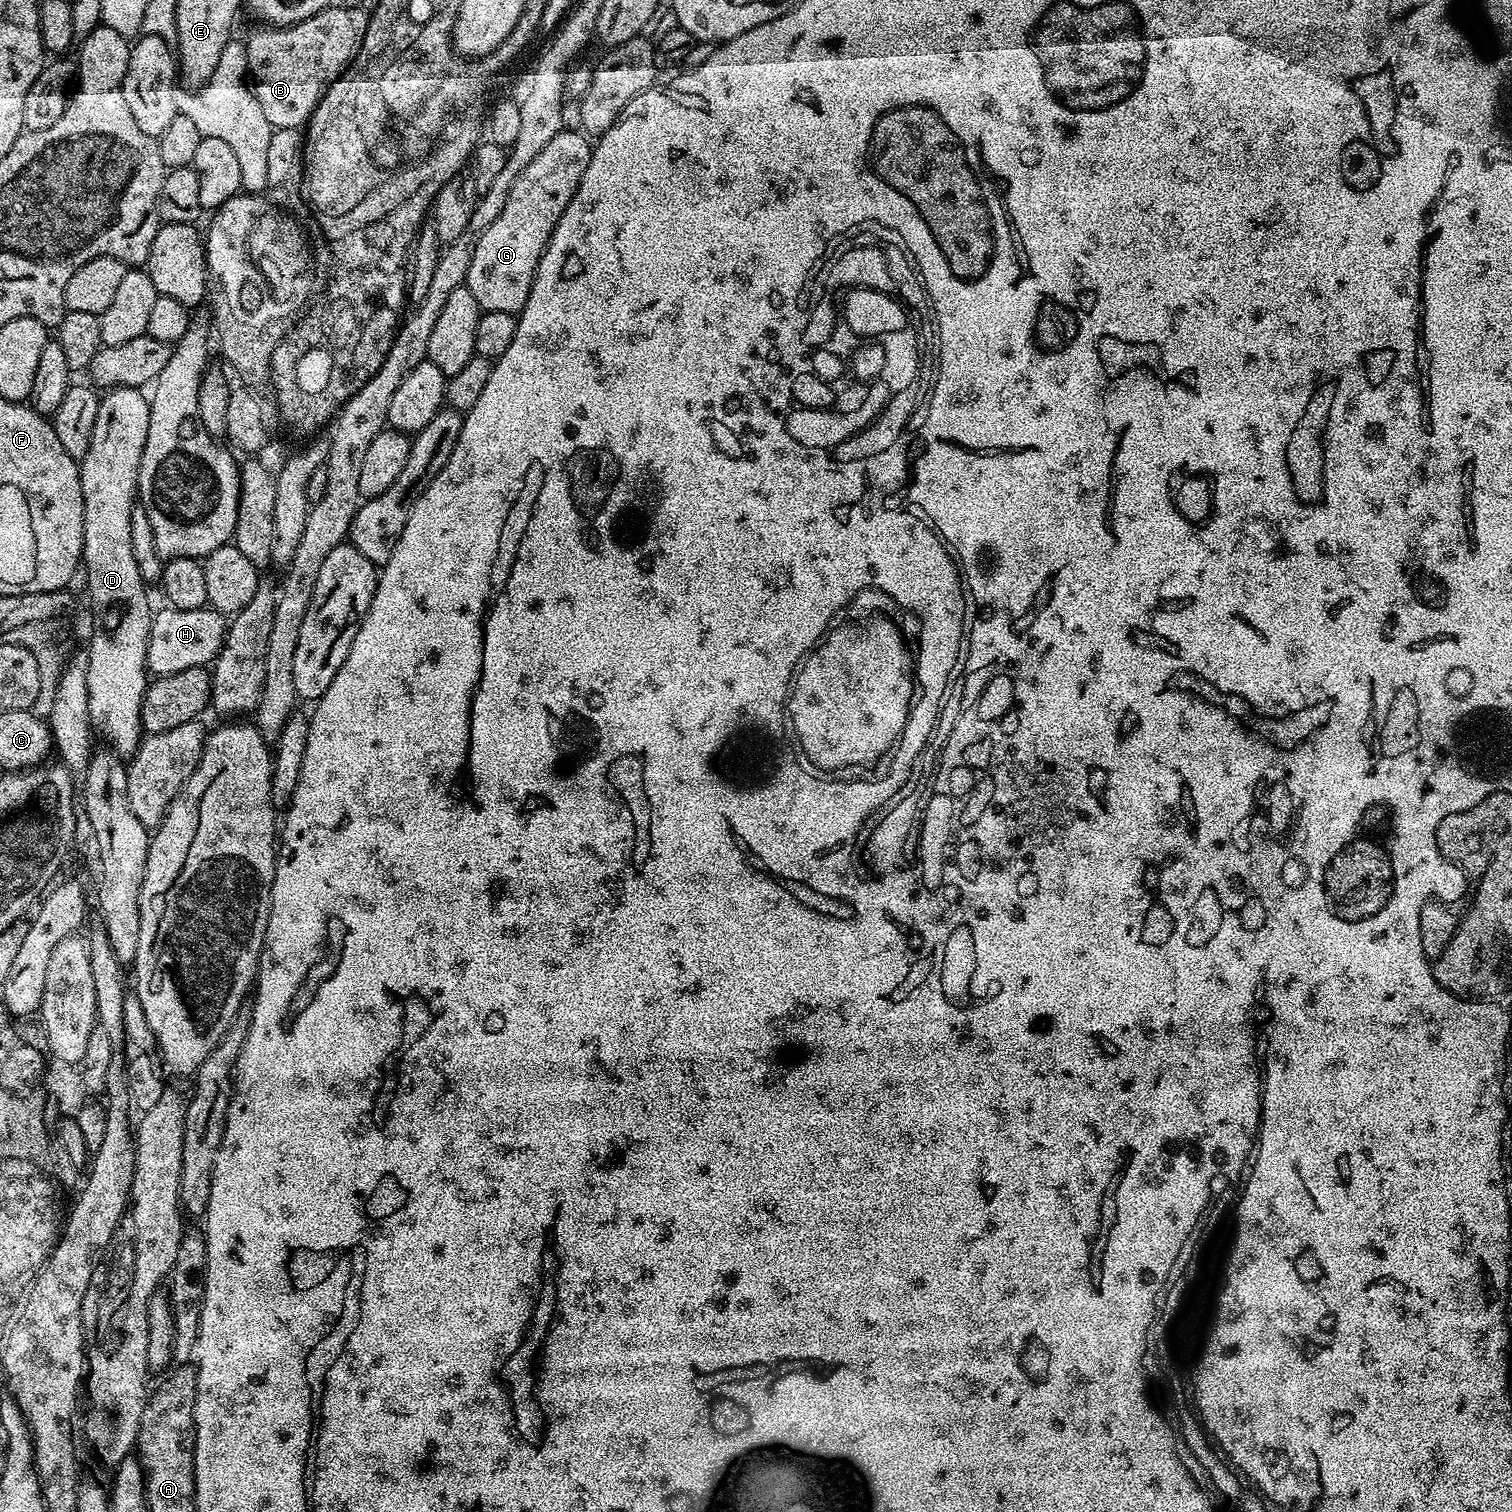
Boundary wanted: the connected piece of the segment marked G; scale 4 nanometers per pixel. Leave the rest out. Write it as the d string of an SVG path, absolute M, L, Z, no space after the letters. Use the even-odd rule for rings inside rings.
M561 131L535 155L526 170L518 174L498 218L478 238L466 286L474 294L474 302L478 302L481 312L502 310L518 314L526 306L538 262L592 157L589 137L583 131L575 131Z

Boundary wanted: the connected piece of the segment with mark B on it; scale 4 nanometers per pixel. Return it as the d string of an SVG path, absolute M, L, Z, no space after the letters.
M333 6L331 8L323 8L318 14L314 14L310 18L306 18L297 24L287 26L259 26L253 30L249 36L246 36L246 47L248 49L248 75L251 83L254 85L254 91L258 98L258 106L262 106L262 114L266 114L266 122L270 122L273 129L277 128L298 128L303 129L304 123L311 121L317 115L316 107L320 104L320 99L324 96L324 91L328 87L335 85L341 79L342 73L347 69L348 65L353 63L354 57L358 51L358 28L356 32L356 24L352 21L353 13L343 6Z

